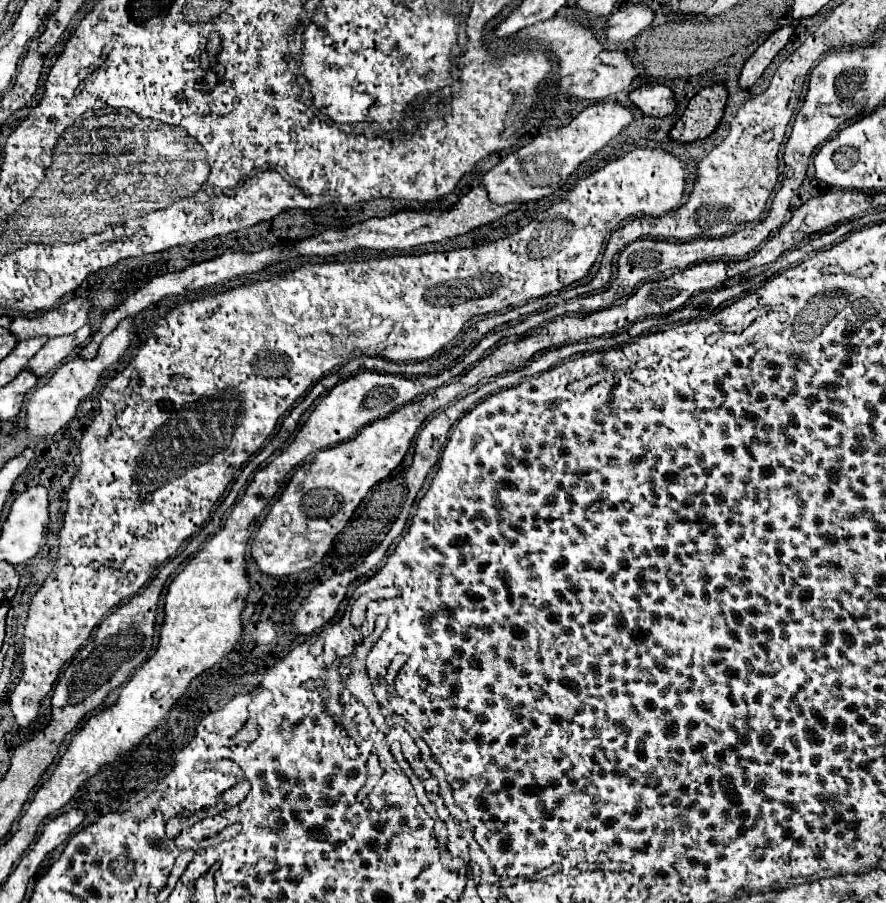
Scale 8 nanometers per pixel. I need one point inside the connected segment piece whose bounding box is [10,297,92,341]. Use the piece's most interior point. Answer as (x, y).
(70, 316)

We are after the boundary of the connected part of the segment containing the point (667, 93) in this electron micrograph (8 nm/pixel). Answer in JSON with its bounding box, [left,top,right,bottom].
[628,83,676,117]

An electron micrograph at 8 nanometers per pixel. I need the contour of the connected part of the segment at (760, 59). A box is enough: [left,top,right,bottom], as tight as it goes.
[738,27,794,89]

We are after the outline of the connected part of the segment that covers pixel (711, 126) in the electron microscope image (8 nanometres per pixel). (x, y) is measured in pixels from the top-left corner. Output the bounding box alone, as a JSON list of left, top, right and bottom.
[670,85,728,143]

